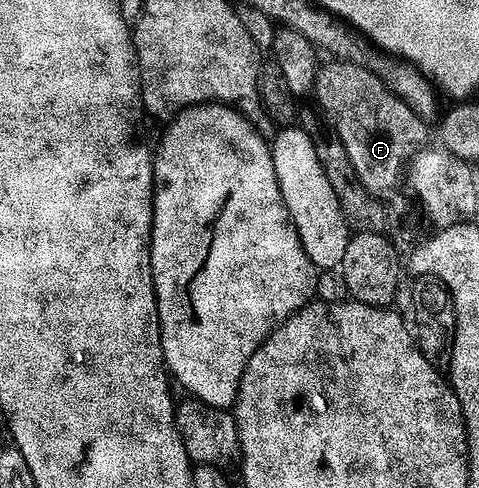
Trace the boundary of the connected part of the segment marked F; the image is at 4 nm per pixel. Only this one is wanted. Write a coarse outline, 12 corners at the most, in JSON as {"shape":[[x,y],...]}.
{"shape":[[325,62],[312,97],[383,195],[428,125],[370,69]]}

